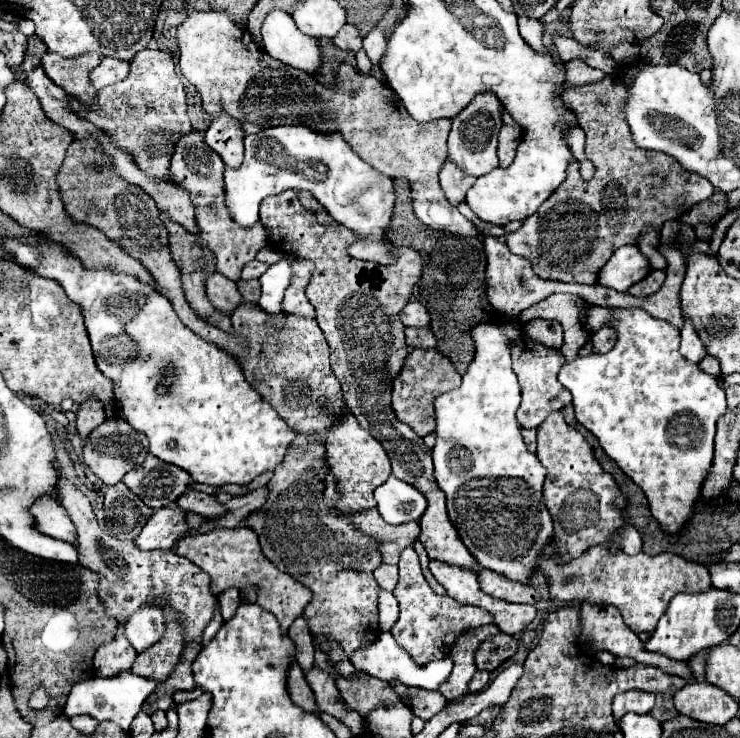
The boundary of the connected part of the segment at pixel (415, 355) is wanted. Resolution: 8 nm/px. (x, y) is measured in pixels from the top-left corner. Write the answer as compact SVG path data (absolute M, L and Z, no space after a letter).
M412 348L406 356L406 362L400 374L394 378L392 384L392 410L400 422L406 422L418 436L426 436L434 432L434 398L436 394L444 394L454 390L460 384L460 374L456 372L454 364L436 348Z

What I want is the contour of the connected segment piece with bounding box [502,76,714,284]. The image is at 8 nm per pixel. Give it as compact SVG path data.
M606 76L602 84L592 84L590 88L566 88L562 94L562 102L570 112L574 112L578 126L586 132L586 158L594 164L596 172L592 180L584 182L580 176L580 162L572 160L566 180L544 200L538 212L528 216L522 228L516 232L502 230L508 248L518 256L526 256L532 262L536 276L542 276L546 280L596 284L598 270L608 262L612 252L620 246L636 244L642 228L662 228L666 220L680 218L694 204L706 200L714 192L712 184L706 178L686 172L674 158L662 152L638 148L622 116L622 100L626 100L626 88L618 80L618 76Z

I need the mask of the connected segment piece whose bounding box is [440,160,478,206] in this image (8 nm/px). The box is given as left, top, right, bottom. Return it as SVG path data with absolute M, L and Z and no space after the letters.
M446 160L442 164L442 170L440 170L440 184L442 184L442 190L446 194L446 198L450 200L450 204L458 204L464 200L466 196L466 190L476 182L478 178L462 172L452 160Z

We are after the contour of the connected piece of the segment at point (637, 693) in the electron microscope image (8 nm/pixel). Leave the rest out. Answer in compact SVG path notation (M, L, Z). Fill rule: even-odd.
M628 690L614 698L614 718L616 722L620 722L620 718L626 712L646 714L652 710L652 706L654 706L654 694L644 690Z

